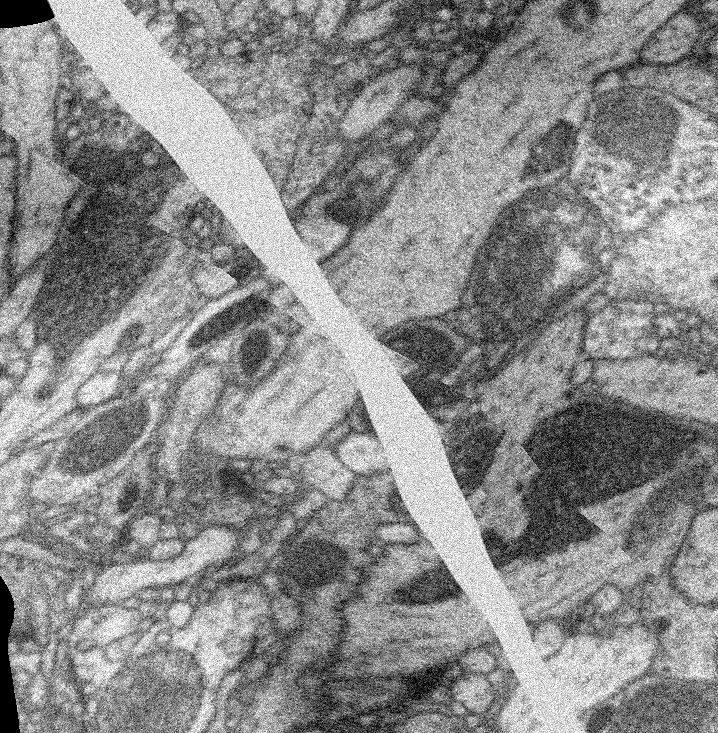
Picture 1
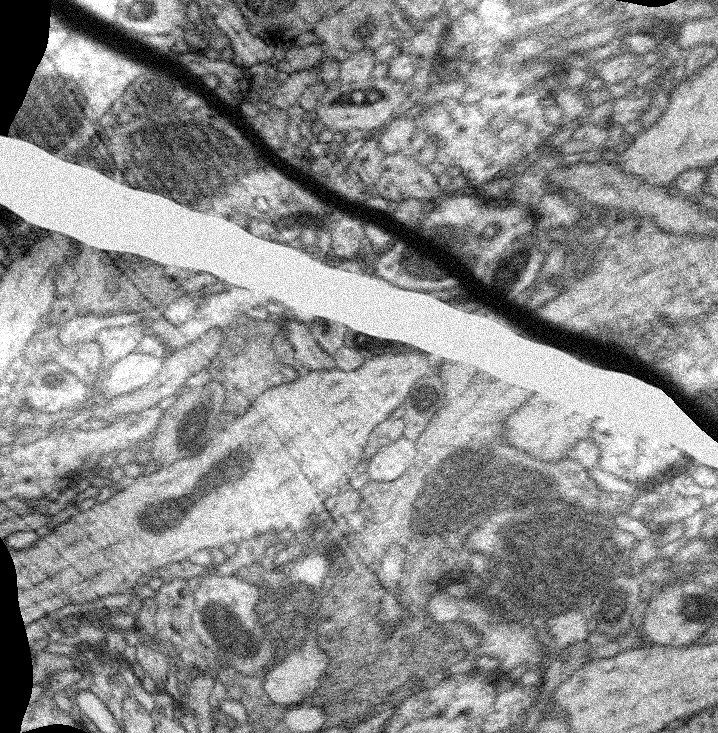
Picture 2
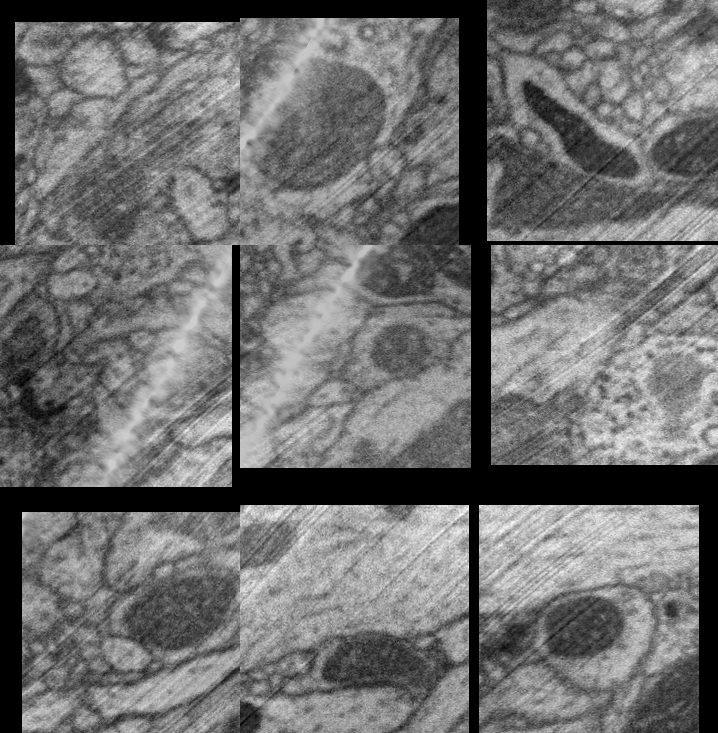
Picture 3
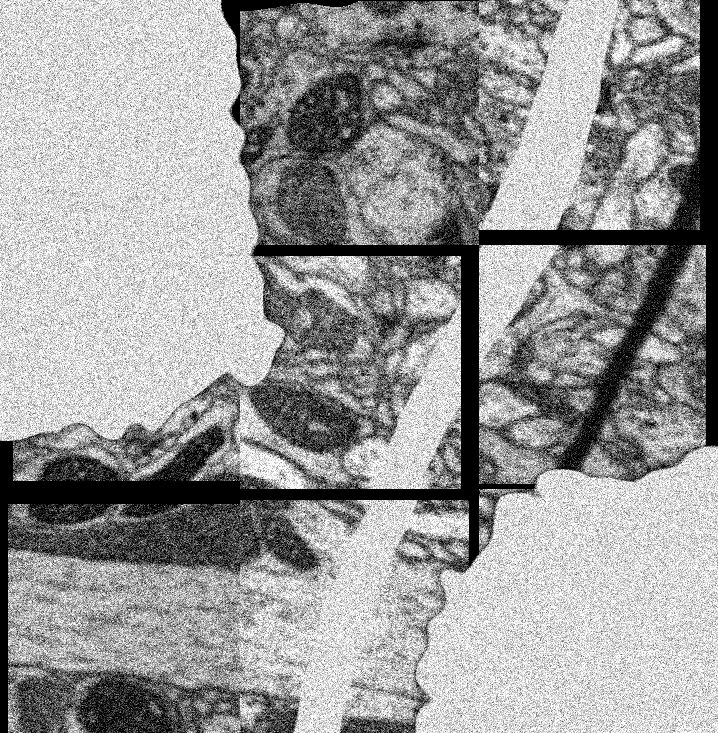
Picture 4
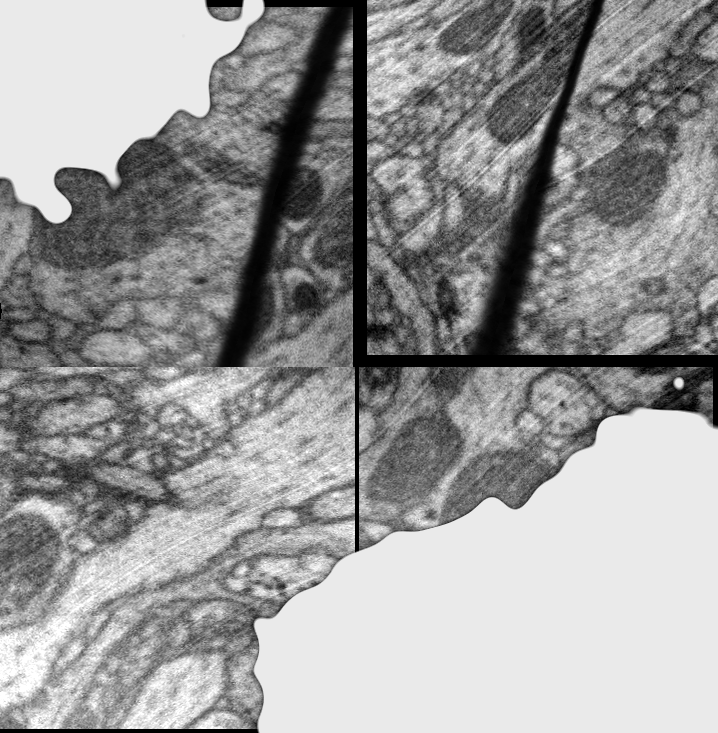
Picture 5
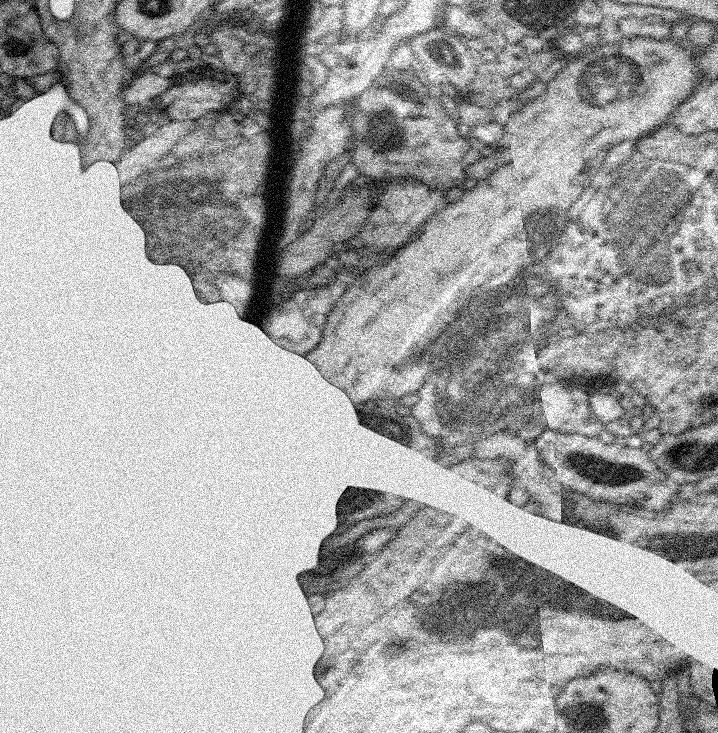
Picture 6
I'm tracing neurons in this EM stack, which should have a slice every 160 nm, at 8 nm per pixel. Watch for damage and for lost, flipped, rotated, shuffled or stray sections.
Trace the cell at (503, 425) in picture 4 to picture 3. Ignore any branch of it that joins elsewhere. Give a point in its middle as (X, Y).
(76, 568)

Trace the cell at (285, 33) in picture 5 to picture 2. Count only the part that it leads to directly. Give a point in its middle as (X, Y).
(297, 59)

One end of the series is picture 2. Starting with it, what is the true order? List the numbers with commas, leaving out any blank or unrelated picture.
2, 5, 1, 6, 3, 4

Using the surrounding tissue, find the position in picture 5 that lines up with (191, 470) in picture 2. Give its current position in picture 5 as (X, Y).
(540, 52)

